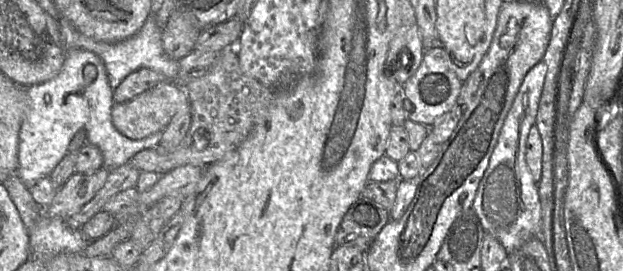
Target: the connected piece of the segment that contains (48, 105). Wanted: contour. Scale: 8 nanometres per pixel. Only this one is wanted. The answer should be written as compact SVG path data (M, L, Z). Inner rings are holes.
M76 48L67 51L59 73L45 82L27 88L29 111L19 131L18 176L30 189L38 180L50 177L67 154L68 146L80 129L86 132L86 142L98 147L103 155L103 167L115 170L129 162L138 152L159 145L164 131L133 140L122 135L112 123L113 89L109 85L102 59L92 51Z

